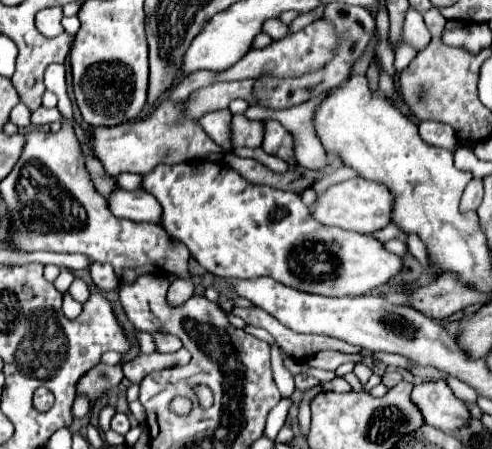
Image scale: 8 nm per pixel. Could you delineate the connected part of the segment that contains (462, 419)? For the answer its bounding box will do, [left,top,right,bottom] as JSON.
[411,381,471,433]

